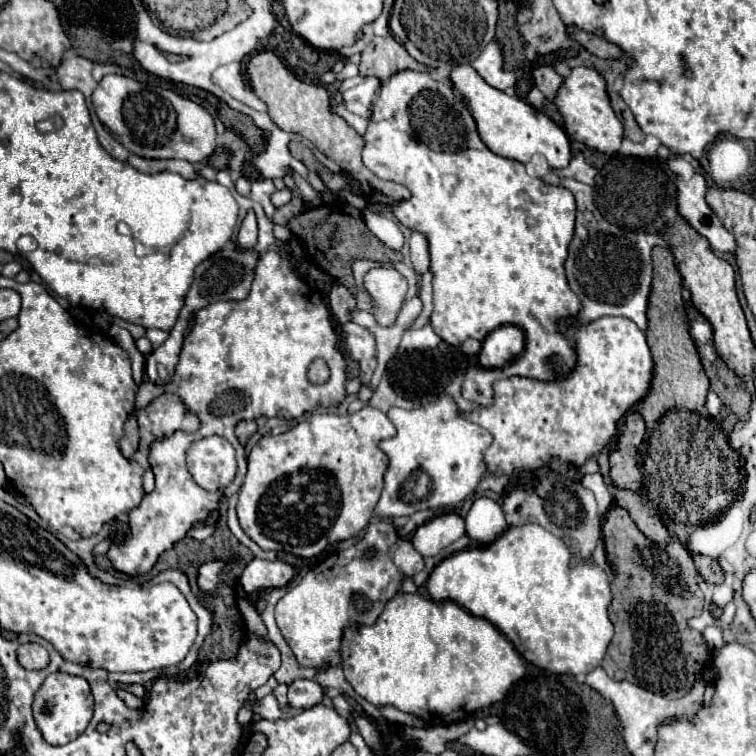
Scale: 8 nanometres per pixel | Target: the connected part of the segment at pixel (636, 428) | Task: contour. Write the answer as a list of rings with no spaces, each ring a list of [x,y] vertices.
[[[637,411],[629,413],[623,419],[623,423],[619,425],[617,443],[609,453],[609,475],[611,475],[611,481],[613,481],[615,487],[625,487],[625,489],[633,489],[633,491],[641,489],[643,475],[641,475],[637,461],[639,461],[639,447],[643,445],[643,439],[645,439],[645,423],[643,423],[641,413],[637,413]]]

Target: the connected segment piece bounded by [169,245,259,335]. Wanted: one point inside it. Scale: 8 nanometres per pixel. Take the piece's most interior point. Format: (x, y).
(216, 278)

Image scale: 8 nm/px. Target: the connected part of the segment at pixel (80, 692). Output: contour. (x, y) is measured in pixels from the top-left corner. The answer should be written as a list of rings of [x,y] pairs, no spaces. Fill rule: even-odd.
[[[51,673],[35,695],[33,715],[49,745],[65,745],[77,739],[93,717],[93,693],[89,683],[83,677],[73,677],[69,673]]]

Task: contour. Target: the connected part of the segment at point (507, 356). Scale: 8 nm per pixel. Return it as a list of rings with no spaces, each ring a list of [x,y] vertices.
[[[515,325],[497,327],[485,341],[475,361],[485,369],[499,369],[501,365],[509,365],[517,353],[525,349],[525,335]]]

